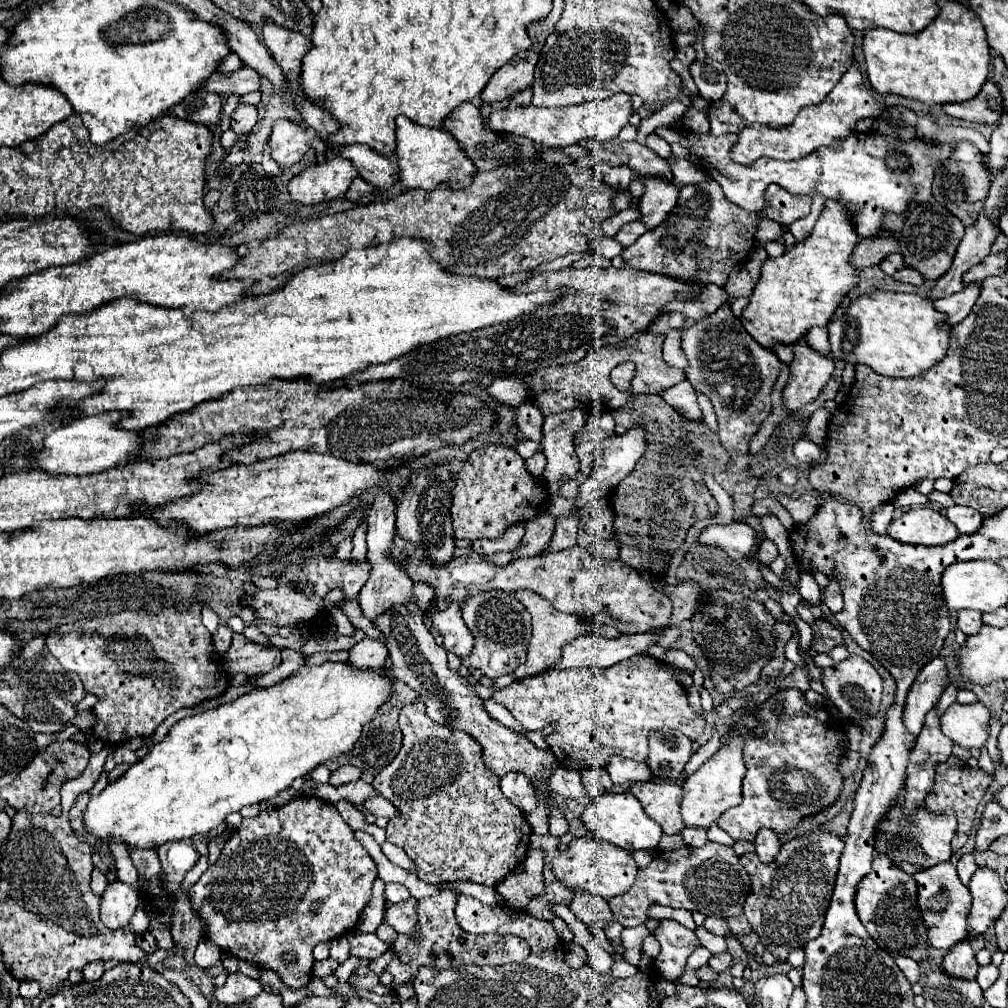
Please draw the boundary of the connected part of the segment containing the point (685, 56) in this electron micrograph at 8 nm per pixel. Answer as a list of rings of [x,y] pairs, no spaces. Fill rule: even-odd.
[[[684,47],[684,49],[678,49],[676,51],[676,57],[670,61],[670,67],[686,81],[688,77],[690,77],[690,73],[688,73],[688,67],[690,67],[690,63],[694,61],[694,57],[696,57],[696,51],[694,51],[694,47]]]

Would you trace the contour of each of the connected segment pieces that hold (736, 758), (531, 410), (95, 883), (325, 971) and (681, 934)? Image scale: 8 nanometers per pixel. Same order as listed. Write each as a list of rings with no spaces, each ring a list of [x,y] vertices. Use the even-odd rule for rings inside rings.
[[[724,735],[720,751],[710,757],[700,769],[696,769],[692,775],[688,775],[682,783],[682,803],[680,813],[686,827],[698,827],[698,829],[710,829],[710,825],[730,807],[740,805],[742,801],[742,779],[746,773],[740,749],[744,739],[736,735]]]
[[[530,401],[514,407],[514,417],[516,417],[516,427],[518,431],[532,441],[542,441],[542,423],[544,423],[544,415],[540,413],[540,409],[536,409],[534,405],[530,405]]]
[[[94,869],[94,873],[92,873],[92,893],[94,895],[102,895],[104,893],[104,889],[106,889],[106,885],[108,885],[108,879],[98,871],[98,869]]]
[[[328,957],[328,959],[318,961],[318,963],[314,965],[312,975],[314,975],[314,977],[326,977],[326,975],[332,975],[336,967],[338,967],[338,961],[336,961],[336,959],[332,959],[332,957]]]
[[[674,919],[660,921],[654,937],[662,947],[660,955],[654,959],[654,973],[666,981],[676,983],[686,967],[690,953],[700,947],[700,941],[694,931],[686,929]]]

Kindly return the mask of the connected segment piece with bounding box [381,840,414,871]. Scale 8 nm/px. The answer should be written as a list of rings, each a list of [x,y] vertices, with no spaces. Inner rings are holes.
[[[385,841],[381,845],[381,849],[384,855],[394,864],[408,870],[414,871],[414,862],[411,861],[404,850],[395,845],[391,844],[389,841]]]

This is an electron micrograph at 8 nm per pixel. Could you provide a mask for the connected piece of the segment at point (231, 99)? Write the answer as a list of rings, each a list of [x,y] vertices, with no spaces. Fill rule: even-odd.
[[[236,94],[229,95],[223,105],[223,113],[220,127],[223,131],[229,128],[229,118],[239,105],[240,96]]]

